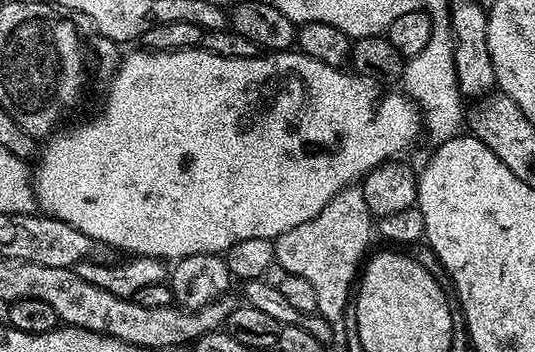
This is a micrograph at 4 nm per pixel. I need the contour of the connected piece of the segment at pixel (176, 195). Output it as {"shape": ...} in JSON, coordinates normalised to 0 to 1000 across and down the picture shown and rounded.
{"shape":[[[361,131],[320,145],[262,139],[247,156],[232,153],[215,196],[211,222],[198,250],[200,284],[185,327],[164,349],[148,349],[127,372],[110,366],[79,409],[73,466],[62,474],[62,528],[71,597],[82,611],[121,628],[136,651],[159,662],[181,690],[202,690],[206,702],[239,727],[277,724],[299,741],[333,741],[357,722],[421,719],[447,685],[467,676],[499,676],[512,685],[525,662],[570,639],[615,571],[658,526],[680,511],[701,474],[731,455],[744,455],[751,429],[761,429],[776,406],[783,372],[787,384],[787,315],[744,256],[716,270],[718,250],[641,190],[611,185],[589,170],[559,139],[486,151],[471,168],[413,162],[406,151]]]}

